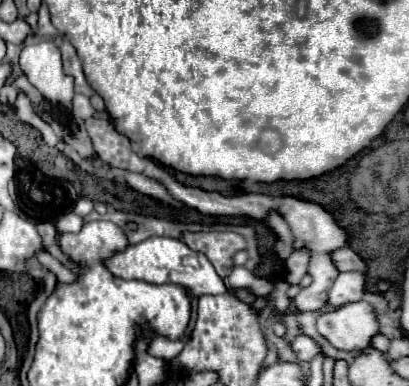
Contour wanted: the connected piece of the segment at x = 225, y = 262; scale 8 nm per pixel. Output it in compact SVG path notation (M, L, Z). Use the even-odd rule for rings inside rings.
M183 232L181 242L203 252L219 276L227 276L233 268L233 254L247 248L245 238L235 232Z

